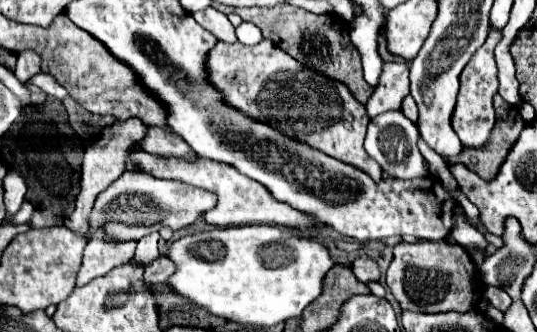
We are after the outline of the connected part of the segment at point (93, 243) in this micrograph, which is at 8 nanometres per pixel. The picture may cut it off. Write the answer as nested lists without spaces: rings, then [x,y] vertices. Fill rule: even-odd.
[[[100,227],[84,249],[84,259],[78,271],[76,285],[86,285],[96,277],[106,275],[112,267],[118,267],[130,261],[134,257],[134,251],[136,251],[136,241],[114,243]]]

